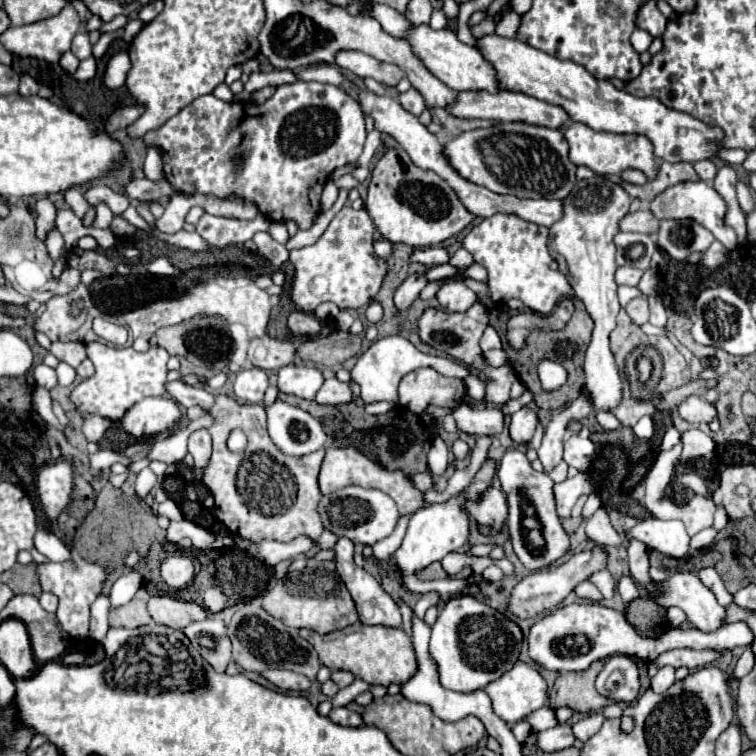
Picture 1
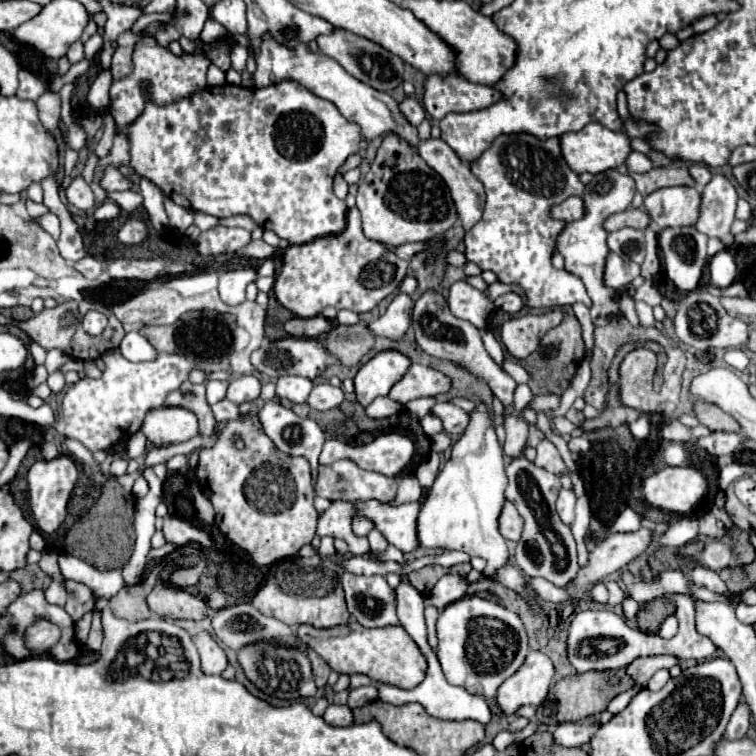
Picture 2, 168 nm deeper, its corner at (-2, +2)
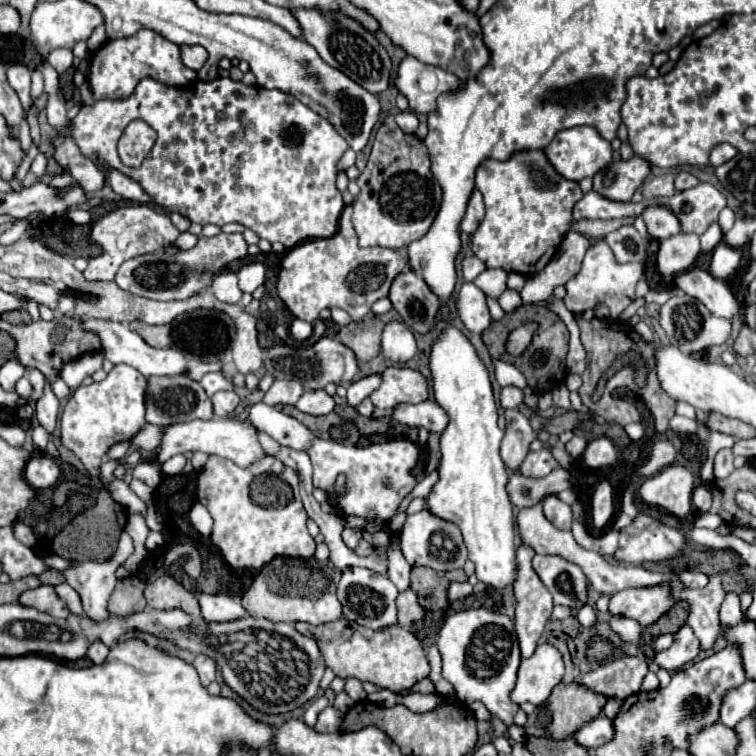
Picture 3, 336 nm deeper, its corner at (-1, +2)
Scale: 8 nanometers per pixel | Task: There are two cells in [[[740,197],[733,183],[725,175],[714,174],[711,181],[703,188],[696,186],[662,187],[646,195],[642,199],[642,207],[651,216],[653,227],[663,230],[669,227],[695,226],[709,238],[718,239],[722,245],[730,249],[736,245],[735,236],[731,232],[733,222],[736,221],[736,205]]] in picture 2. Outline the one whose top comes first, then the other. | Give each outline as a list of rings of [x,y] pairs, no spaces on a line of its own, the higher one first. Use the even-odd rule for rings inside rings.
[[[717,173],[701,190],[700,217],[694,226],[709,238],[721,241],[726,248],[732,248],[736,241],[731,229],[736,221],[736,205],[740,199],[737,190],[729,178]]]
[[[696,186],[662,187],[646,195],[642,207],[659,230],[694,226],[700,217],[702,197],[702,190]]]

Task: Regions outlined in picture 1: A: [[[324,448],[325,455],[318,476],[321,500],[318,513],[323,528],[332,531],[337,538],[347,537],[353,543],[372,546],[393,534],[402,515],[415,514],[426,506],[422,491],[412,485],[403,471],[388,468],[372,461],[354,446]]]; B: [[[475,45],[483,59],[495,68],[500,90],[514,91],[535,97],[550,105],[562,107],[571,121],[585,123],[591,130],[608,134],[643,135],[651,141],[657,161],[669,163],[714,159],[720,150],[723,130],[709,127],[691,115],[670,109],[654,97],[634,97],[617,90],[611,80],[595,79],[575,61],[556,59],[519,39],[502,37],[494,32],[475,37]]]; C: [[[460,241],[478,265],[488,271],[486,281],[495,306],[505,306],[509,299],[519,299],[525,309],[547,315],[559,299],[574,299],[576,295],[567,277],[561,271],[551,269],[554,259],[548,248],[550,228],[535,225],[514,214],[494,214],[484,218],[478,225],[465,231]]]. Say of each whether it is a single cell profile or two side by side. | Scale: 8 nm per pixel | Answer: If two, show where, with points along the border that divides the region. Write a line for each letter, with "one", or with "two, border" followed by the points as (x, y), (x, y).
A: two, border (322, 496), (349, 484), (378, 488), (395, 503), (401, 515)
B: one
C: one

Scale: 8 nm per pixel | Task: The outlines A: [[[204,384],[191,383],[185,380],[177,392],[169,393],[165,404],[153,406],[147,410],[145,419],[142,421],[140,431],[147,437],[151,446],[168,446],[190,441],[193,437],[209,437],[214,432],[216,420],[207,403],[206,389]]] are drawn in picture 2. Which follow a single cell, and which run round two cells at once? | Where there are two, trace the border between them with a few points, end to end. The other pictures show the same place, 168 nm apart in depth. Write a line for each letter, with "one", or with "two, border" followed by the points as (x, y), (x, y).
A: two, border (165, 404), (180, 405), (188, 408), (196, 416), (198, 435)

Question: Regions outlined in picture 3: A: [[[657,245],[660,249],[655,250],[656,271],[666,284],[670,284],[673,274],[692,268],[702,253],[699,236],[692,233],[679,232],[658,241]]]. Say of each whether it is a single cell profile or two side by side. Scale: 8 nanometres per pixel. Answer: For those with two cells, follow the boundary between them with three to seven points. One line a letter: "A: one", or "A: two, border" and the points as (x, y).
A: one

